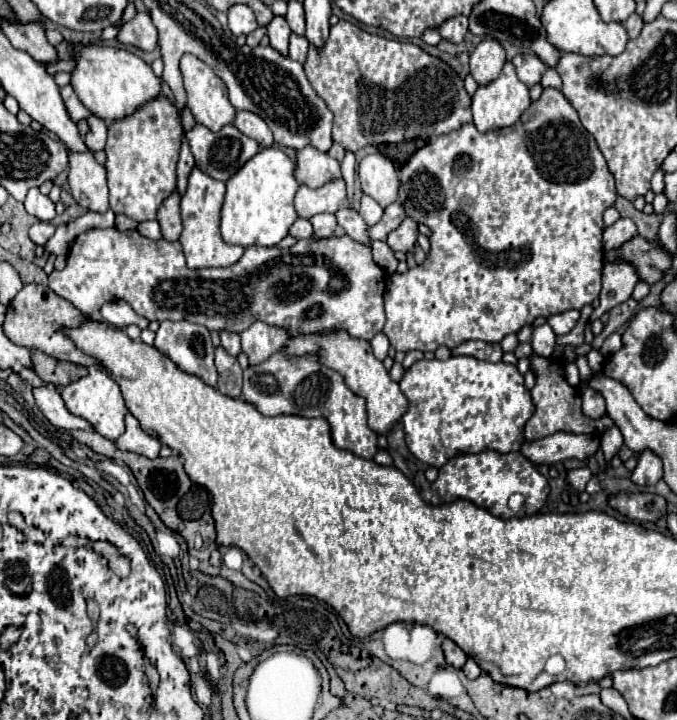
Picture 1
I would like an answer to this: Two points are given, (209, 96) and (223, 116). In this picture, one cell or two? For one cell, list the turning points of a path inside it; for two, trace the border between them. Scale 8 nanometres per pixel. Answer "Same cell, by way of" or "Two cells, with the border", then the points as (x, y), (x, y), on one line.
Same cell, by way of (212, 109)

